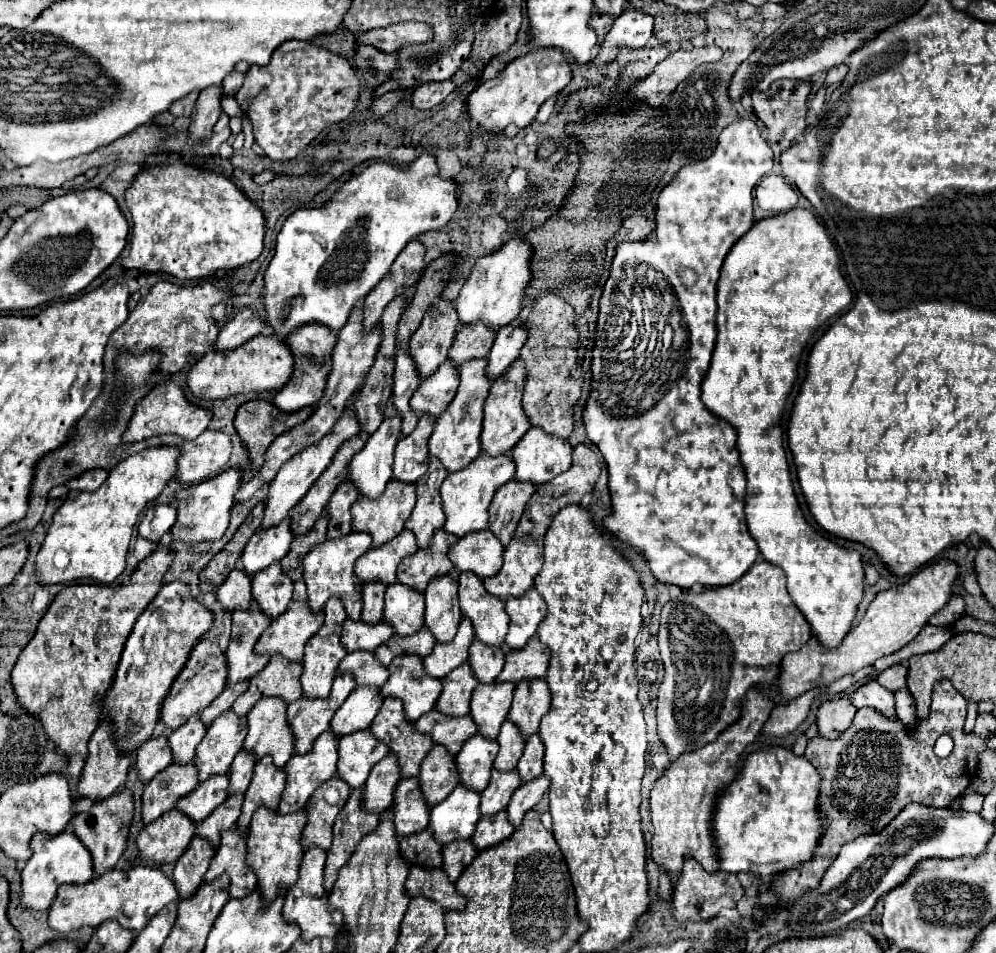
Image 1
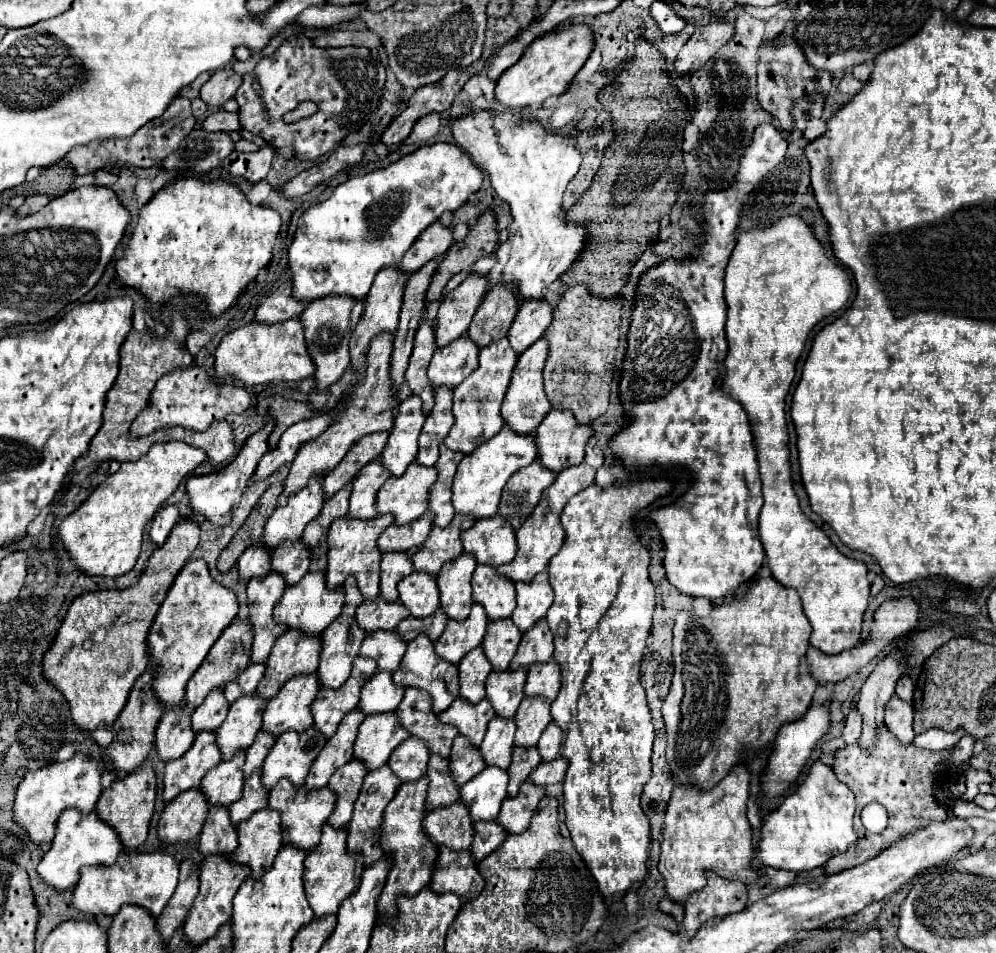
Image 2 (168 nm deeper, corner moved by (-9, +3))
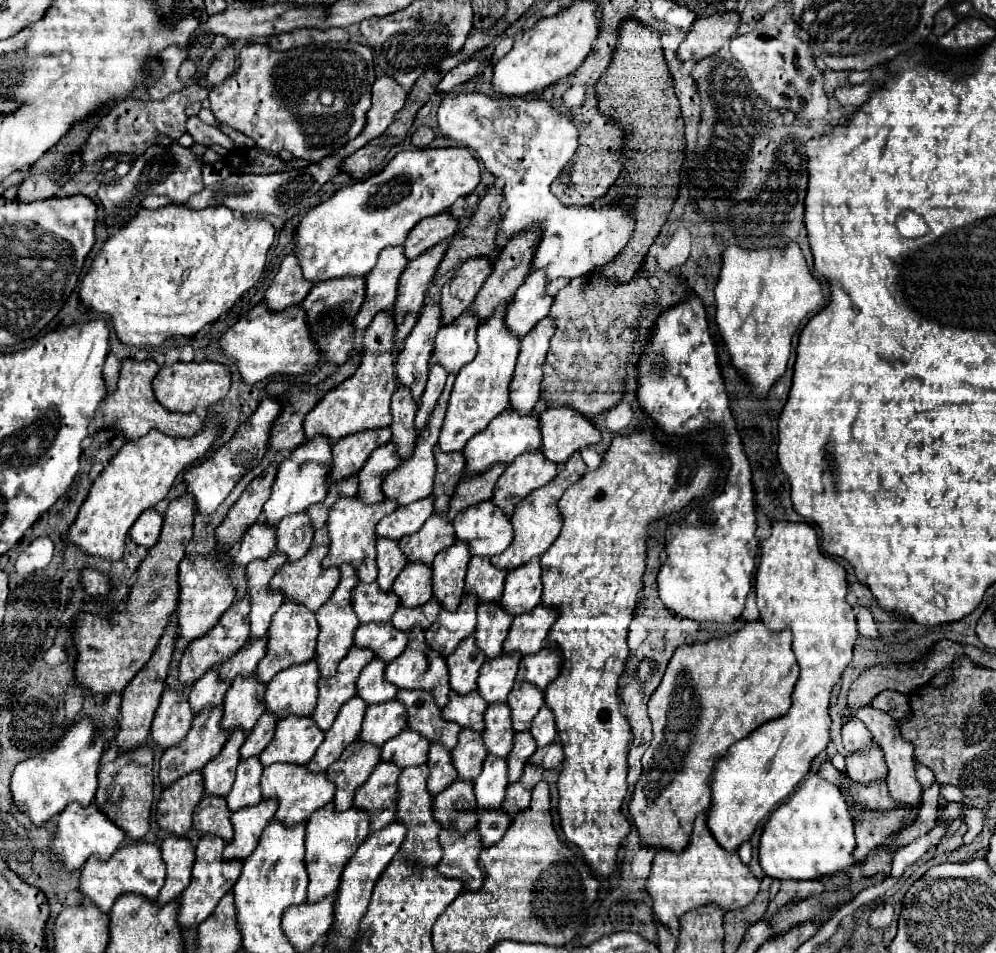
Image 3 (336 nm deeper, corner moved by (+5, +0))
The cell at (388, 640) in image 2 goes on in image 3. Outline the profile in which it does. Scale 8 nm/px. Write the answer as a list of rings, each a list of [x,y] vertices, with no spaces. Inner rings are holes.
[[[362,623],[356,629],[356,647],[372,647],[378,659],[390,663],[408,647],[408,633],[398,631],[392,623]]]

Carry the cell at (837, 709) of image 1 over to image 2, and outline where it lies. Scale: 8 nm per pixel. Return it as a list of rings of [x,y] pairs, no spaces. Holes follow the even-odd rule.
[[[856,708],[850,710],[846,722],[844,722],[844,730],[842,730],[842,740],[846,744],[854,744],[858,738],[860,738],[860,732],[862,732],[862,716],[858,714]]]

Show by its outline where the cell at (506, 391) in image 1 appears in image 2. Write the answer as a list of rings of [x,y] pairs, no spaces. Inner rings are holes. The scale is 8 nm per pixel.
[[[540,338],[534,346],[530,346],[518,358],[518,364],[512,372],[512,380],[510,380],[510,386],[504,396],[500,412],[502,412],[504,424],[510,426],[516,434],[532,434],[540,426],[544,416],[550,412],[550,402],[548,402],[544,388],[542,388],[542,370],[544,370],[544,362],[546,362],[546,352],[548,352],[546,340]]]

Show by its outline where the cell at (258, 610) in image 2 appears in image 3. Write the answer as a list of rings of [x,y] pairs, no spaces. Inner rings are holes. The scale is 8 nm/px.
[[[274,553],[268,559],[252,561],[248,565],[248,595],[252,599],[252,611],[250,611],[250,625],[252,625],[252,637],[264,635],[270,627],[272,615],[278,611],[278,607],[284,603],[284,597],[280,591],[270,589],[270,579],[278,571],[280,565],[286,563],[286,557],[282,553]]]

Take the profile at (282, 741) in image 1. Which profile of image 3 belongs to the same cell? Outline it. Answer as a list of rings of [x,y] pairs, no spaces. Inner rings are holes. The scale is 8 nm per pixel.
[[[314,659],[280,671],[266,687],[266,711],[274,713],[276,719],[284,719],[290,713],[312,715],[312,711],[316,709],[316,701],[318,701],[318,679],[320,679],[320,671]]]

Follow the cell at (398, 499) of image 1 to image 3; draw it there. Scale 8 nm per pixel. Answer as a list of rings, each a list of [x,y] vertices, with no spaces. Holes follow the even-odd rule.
[[[450,373],[448,375],[448,381],[446,381],[446,387],[436,403],[436,409],[432,411],[430,419],[428,419],[428,425],[424,427],[424,431],[420,433],[420,439],[418,439],[418,445],[414,449],[414,453],[402,461],[390,475],[388,479],[384,479],[384,495],[386,499],[390,501],[396,501],[398,507],[404,507],[404,505],[410,505],[414,501],[420,501],[424,497],[430,497],[432,495],[432,485],[434,485],[434,471],[436,471],[436,463],[434,463],[434,445],[438,443],[438,437],[440,437],[440,429],[442,429],[442,423],[444,423],[444,413],[446,413],[446,407],[448,407],[448,399],[450,399],[450,391],[454,387],[454,381],[456,381],[456,373]]]

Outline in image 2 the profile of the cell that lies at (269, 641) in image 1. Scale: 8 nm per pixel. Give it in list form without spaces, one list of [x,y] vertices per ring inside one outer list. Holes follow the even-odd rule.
[[[324,570],[310,572],[294,588],[284,590],[282,600],[274,608],[274,622],[284,624],[286,628],[300,630],[306,636],[320,636],[338,618],[342,604],[344,604],[342,588],[338,588],[336,592],[328,592],[324,582]]]

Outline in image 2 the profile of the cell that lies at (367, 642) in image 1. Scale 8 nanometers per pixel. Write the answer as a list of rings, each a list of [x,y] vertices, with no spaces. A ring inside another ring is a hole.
[[[380,596],[376,600],[362,602],[356,610],[356,622],[366,632],[394,630],[408,616],[410,612],[406,612],[406,608],[402,608],[398,600],[386,602],[386,600],[380,600]]]

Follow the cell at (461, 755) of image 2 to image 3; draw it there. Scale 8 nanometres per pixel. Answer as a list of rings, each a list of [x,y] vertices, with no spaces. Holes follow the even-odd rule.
[[[462,729],[458,745],[452,749],[454,767],[458,769],[458,777],[462,779],[476,779],[482,771],[482,763],[488,751],[484,747],[482,733],[472,729]]]

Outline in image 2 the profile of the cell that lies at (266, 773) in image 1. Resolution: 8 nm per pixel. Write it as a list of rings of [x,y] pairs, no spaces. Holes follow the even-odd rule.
[[[308,728],[306,732],[302,732],[302,740],[296,732],[284,732],[282,736],[278,736],[262,766],[264,788],[274,788],[282,778],[290,780],[294,786],[302,786],[310,764],[324,744],[326,740],[316,728]]]

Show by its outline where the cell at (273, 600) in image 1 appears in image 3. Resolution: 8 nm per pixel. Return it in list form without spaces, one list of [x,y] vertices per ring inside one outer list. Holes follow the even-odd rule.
[[[306,511],[288,515],[278,523],[278,543],[276,549],[288,555],[288,561],[298,561],[312,547],[314,527]]]

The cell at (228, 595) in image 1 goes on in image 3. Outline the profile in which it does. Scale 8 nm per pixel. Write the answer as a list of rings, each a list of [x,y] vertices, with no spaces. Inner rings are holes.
[[[260,519],[244,533],[232,563],[248,565],[254,559],[266,559],[274,551],[276,551],[276,525],[268,525],[264,519]]]

